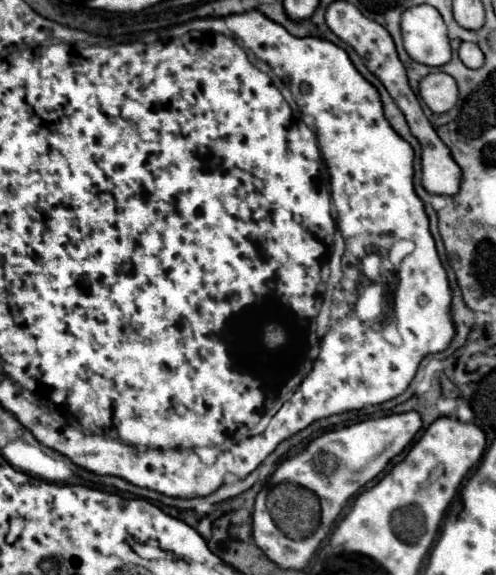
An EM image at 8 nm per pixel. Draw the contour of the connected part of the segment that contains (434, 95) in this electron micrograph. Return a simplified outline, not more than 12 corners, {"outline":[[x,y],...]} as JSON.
{"outline":[[431,72],[419,96],[435,114],[457,104],[459,88],[449,74]]}

